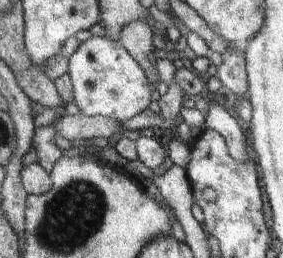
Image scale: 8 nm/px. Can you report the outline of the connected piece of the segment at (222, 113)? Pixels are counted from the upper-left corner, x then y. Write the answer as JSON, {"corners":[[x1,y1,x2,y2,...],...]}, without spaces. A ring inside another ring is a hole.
{"corners":[[206,91,204,92,203,95,207,97,207,101,209,103,208,114,205,117,206,127,211,127,214,130,217,130,223,136,223,139,226,140,227,142,228,152,230,153,231,157,234,157,234,160,245,161,248,158,247,156,248,152,245,149,246,138,241,130,242,122,235,116,233,112,226,110,221,104,218,104,216,101,210,100,209,97,206,95]]}

